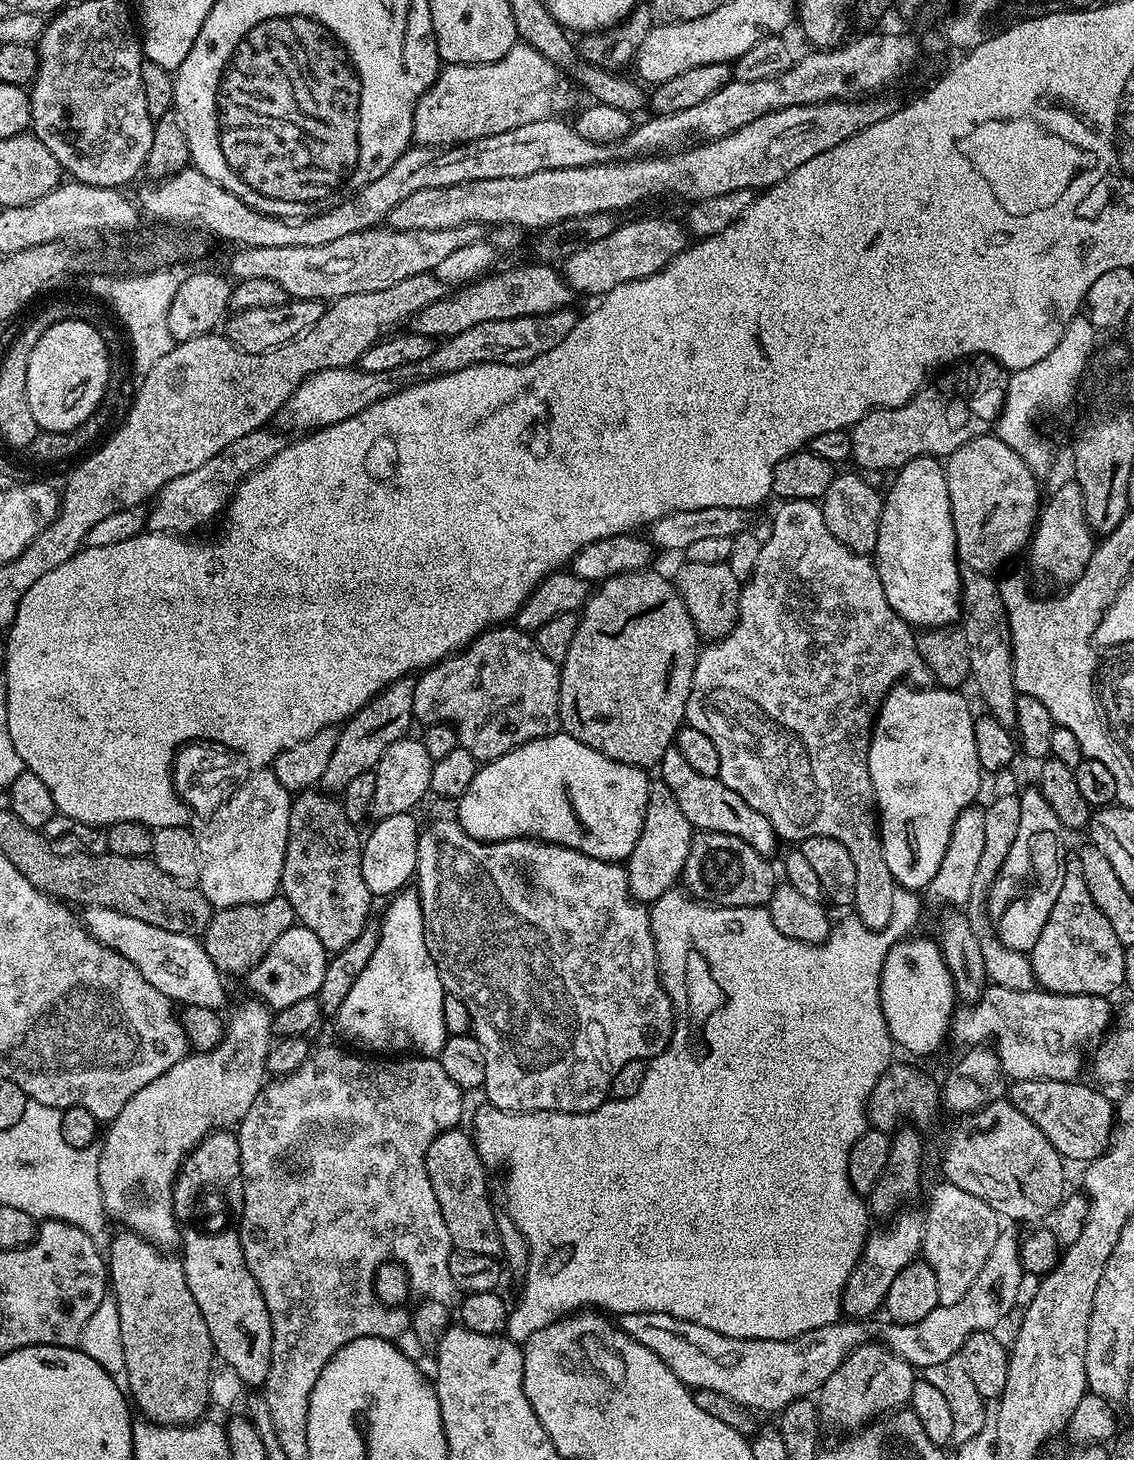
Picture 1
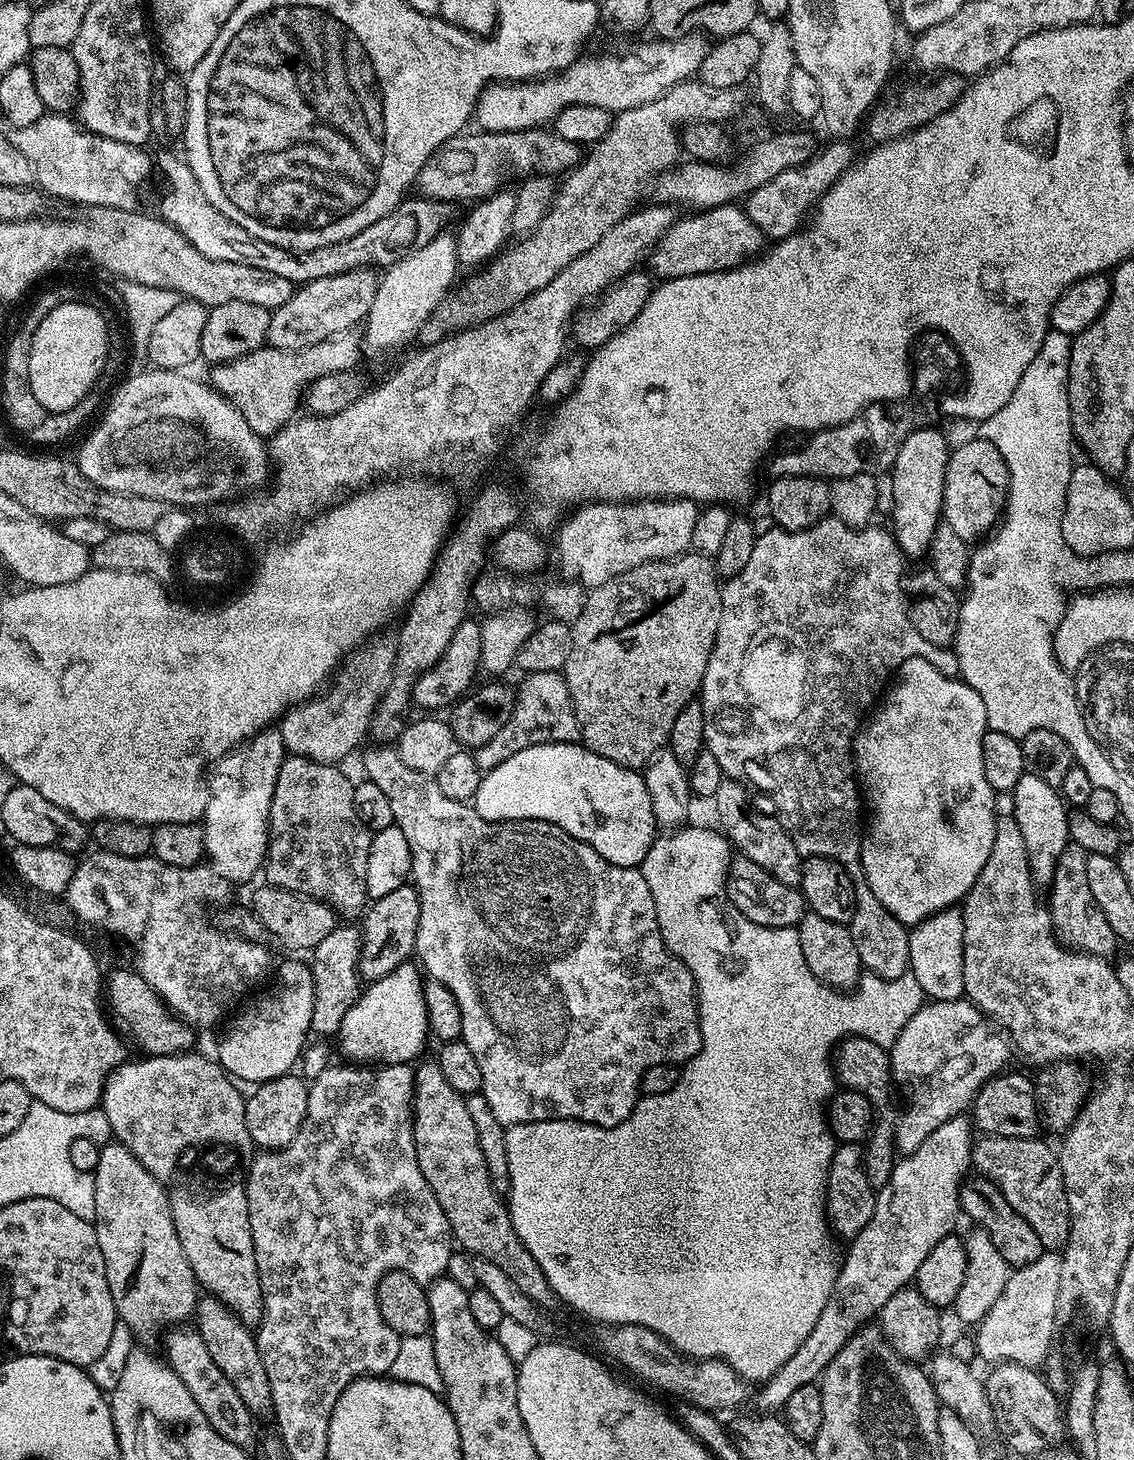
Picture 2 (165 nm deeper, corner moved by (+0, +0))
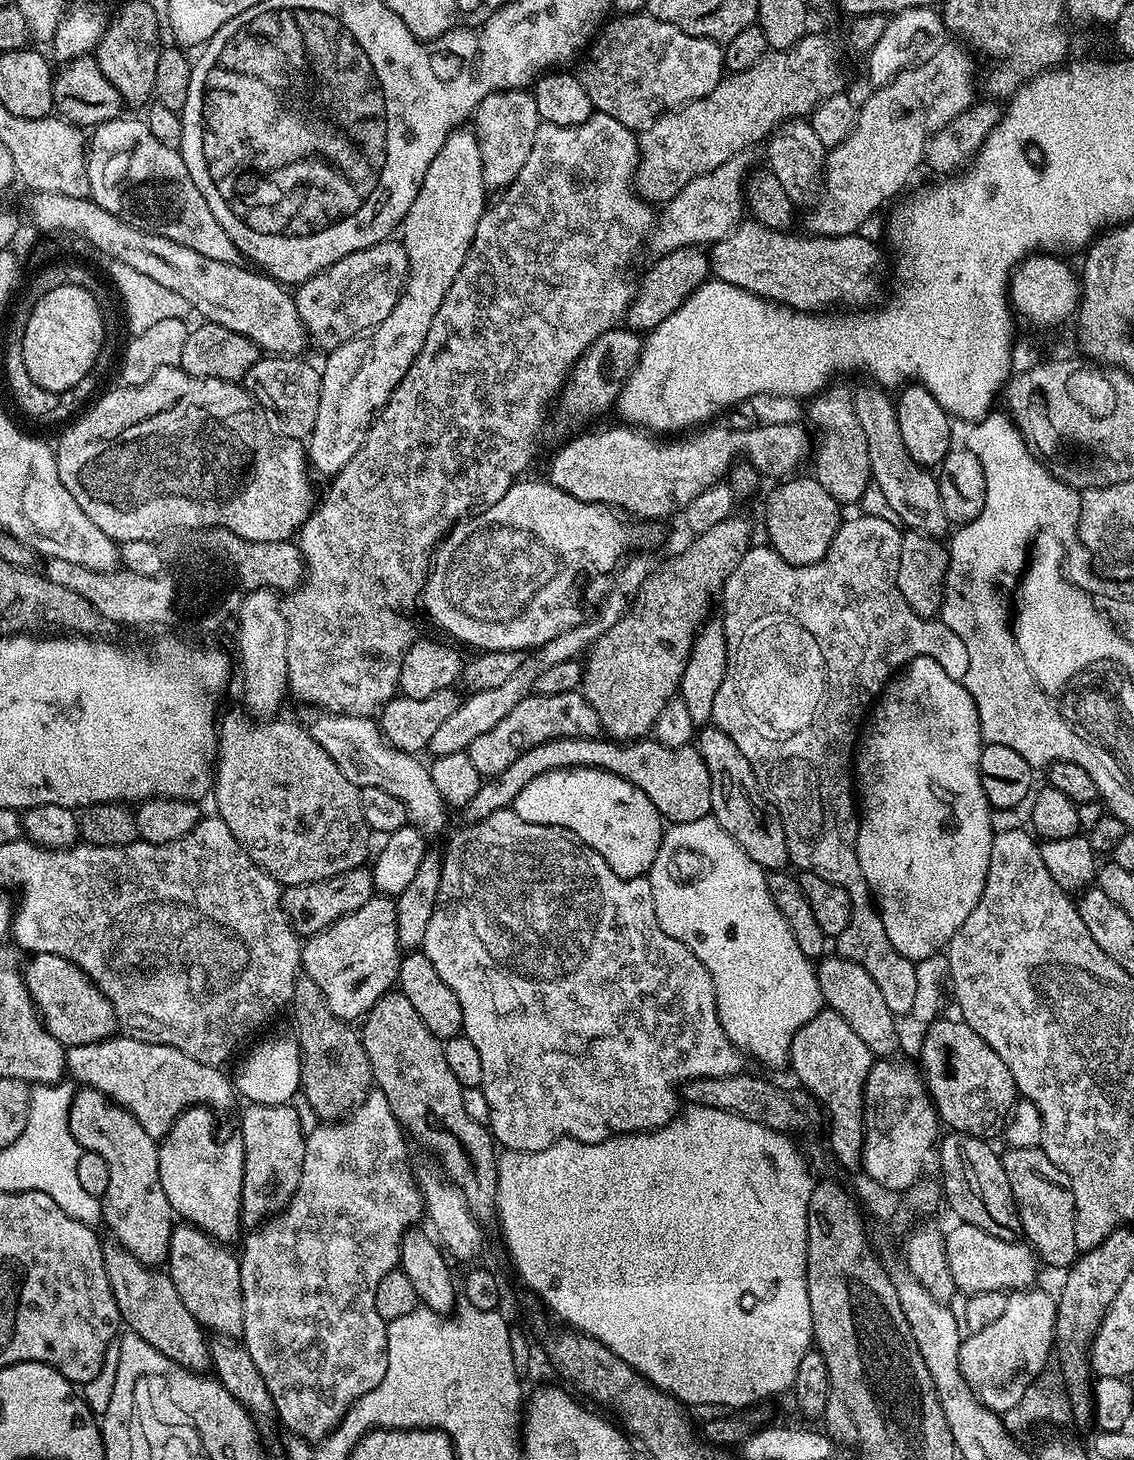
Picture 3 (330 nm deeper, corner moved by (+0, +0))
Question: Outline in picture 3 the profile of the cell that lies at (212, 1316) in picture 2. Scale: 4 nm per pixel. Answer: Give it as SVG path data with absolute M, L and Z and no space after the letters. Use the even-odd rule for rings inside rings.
M187 1222L173 1227L166 1273L183 1305L197 1319L201 1327L216 1336L243 1337L242 1282L240 1262L231 1247L219 1244L213 1236Z

